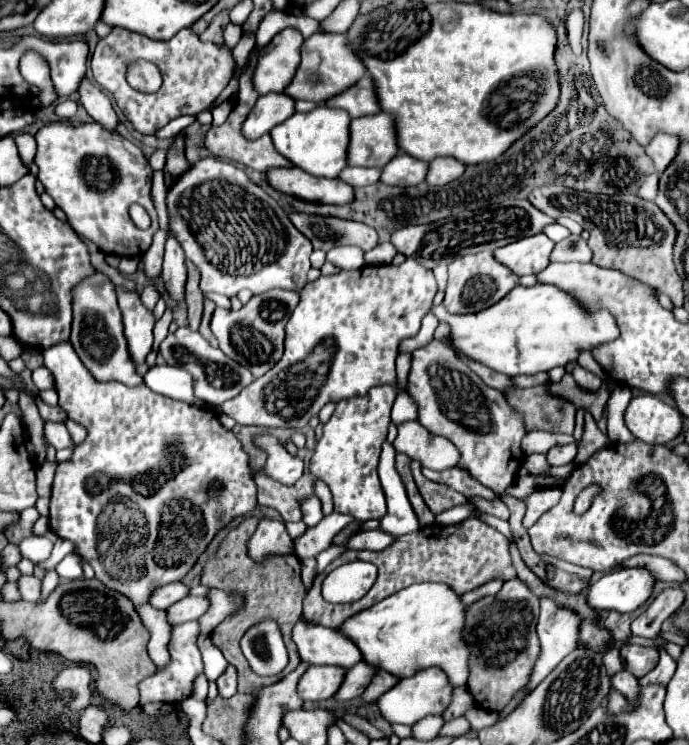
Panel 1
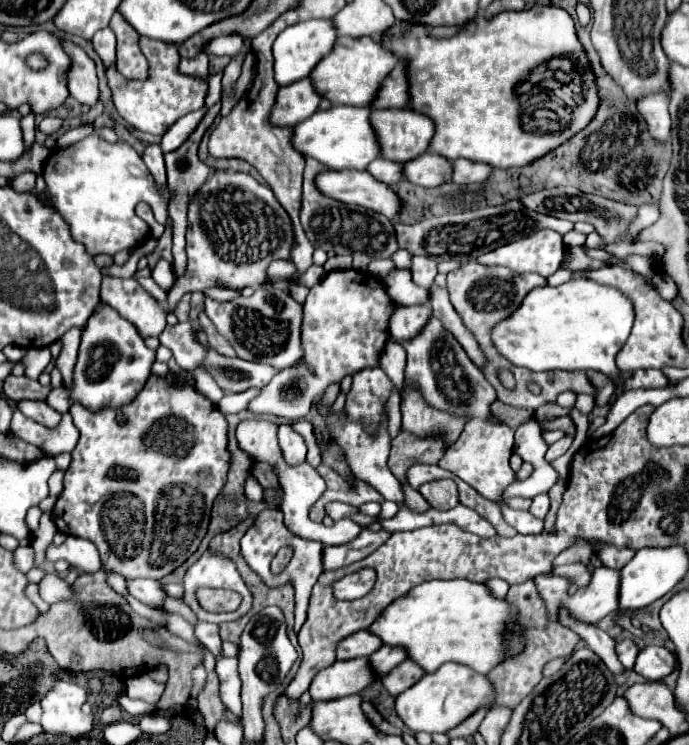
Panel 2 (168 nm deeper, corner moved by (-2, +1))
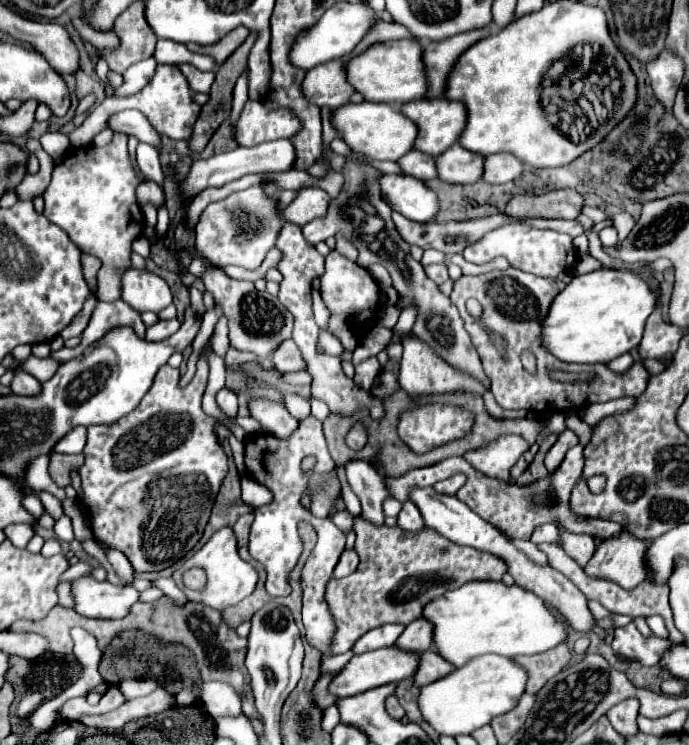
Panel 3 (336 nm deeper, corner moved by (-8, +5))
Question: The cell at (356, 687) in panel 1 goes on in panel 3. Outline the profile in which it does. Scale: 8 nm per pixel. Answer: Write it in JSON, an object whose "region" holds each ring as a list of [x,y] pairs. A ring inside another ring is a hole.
{"region":[[[425,618],[413,620],[409,626],[405,626],[405,630],[397,638],[395,646],[399,650],[409,650],[409,652],[429,650],[433,646],[433,626]]]}

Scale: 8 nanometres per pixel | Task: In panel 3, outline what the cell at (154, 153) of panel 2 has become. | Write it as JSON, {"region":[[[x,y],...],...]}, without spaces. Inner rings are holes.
{"region":[[[125,110],[125,112],[119,112],[119,114],[111,116],[109,128],[111,130],[121,130],[121,132],[131,132],[139,142],[145,142],[145,144],[153,146],[157,152],[161,152],[161,148],[163,148],[161,146],[161,136],[153,130],[149,120],[137,110]]]}

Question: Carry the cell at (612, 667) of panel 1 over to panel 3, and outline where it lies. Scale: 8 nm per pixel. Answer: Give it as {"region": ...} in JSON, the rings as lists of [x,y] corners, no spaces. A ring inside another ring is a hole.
{"region":[[[627,624],[623,628],[615,628],[615,638],[613,638],[613,652],[621,654],[629,660],[635,660],[643,666],[655,666],[663,654],[665,648],[669,648],[671,642],[665,638],[657,636],[643,636],[635,624]]]}

